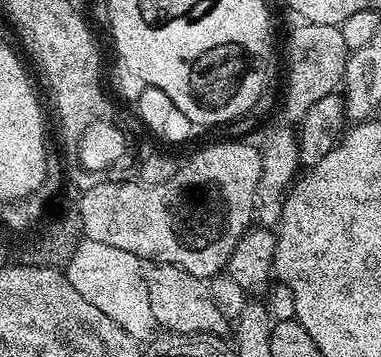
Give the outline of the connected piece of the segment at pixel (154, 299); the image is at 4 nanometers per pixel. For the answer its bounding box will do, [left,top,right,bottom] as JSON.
[146,263,231,336]

